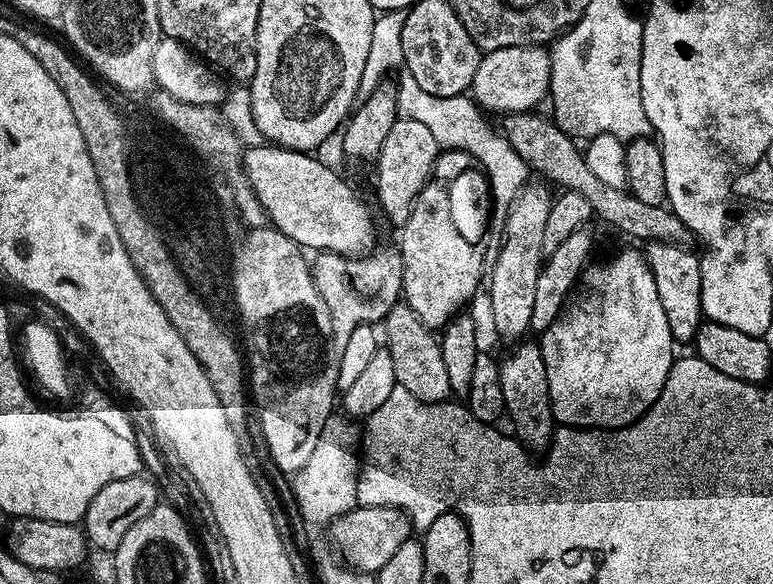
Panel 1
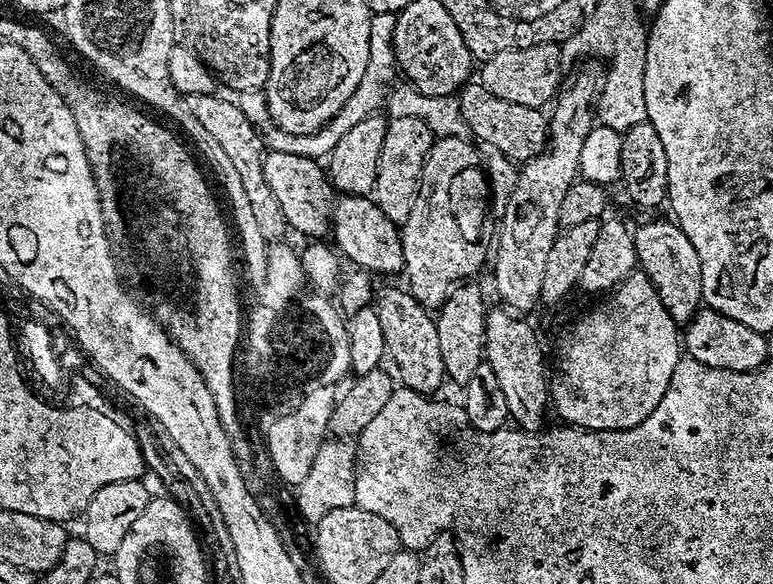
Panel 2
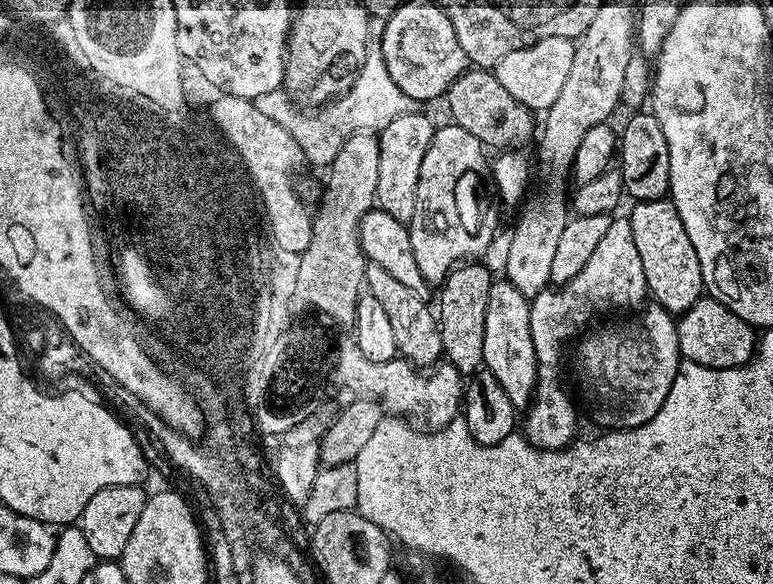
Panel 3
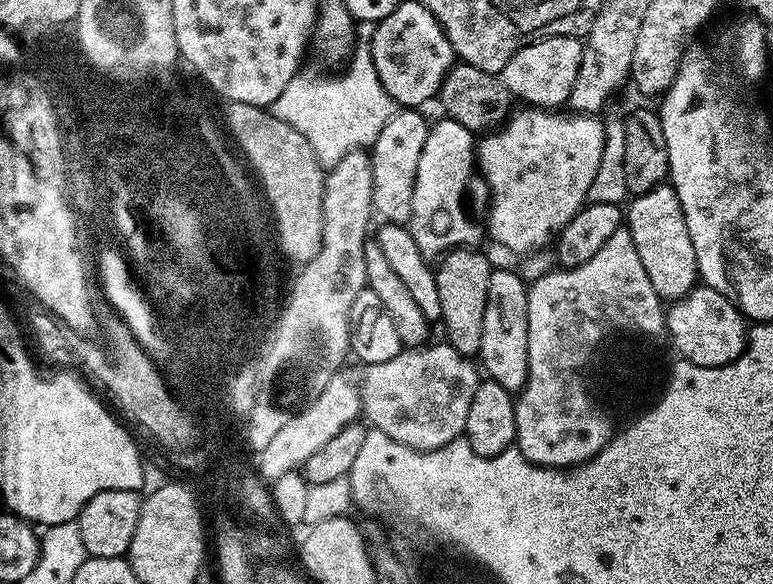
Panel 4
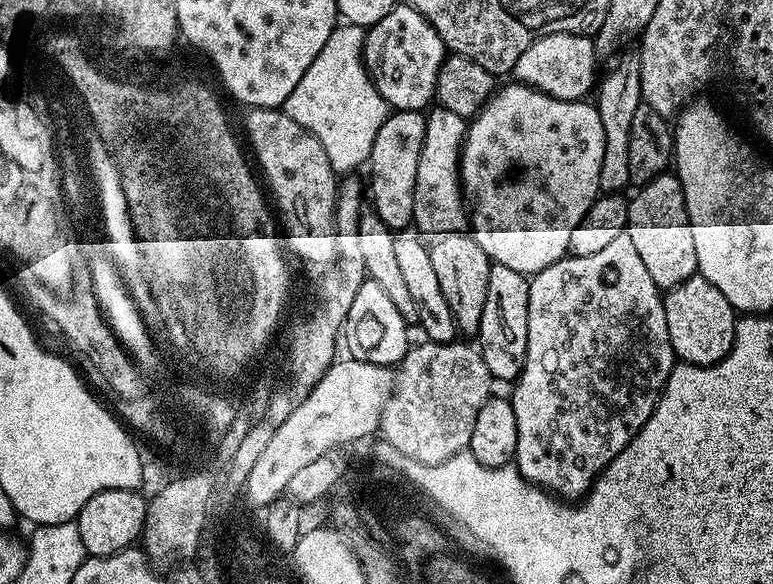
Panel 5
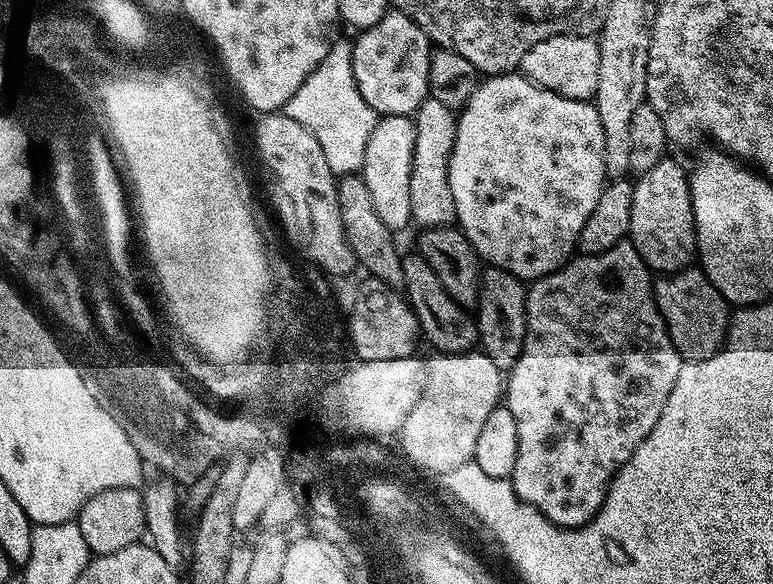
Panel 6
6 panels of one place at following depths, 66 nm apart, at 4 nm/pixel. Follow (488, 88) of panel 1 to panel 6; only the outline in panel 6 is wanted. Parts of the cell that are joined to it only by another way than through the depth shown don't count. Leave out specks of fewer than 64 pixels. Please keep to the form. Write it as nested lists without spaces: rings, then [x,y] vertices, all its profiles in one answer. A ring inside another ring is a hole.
[[[551,36],[538,46],[530,46],[522,58],[519,71],[527,76],[538,86],[550,90],[559,96],[565,96],[571,100],[591,101],[598,90],[598,58],[600,57],[600,45],[590,36]]]

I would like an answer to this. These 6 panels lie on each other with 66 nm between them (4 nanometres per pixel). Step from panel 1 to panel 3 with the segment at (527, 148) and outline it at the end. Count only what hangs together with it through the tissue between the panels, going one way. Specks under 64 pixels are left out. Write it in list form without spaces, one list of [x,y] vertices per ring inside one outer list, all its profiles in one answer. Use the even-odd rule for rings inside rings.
[[[469,67],[448,87],[446,101],[451,123],[462,126],[469,134],[474,134],[485,149],[516,150],[538,132],[538,120],[532,109],[522,106],[518,98],[506,94],[502,82],[498,82],[495,71],[486,68]]]

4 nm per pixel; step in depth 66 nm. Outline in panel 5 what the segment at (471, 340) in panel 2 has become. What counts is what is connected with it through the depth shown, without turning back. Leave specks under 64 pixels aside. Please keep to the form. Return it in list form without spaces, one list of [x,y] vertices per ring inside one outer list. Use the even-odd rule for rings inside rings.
[[[467,231],[439,236],[431,243],[428,248],[430,263],[434,266],[434,274],[438,277],[438,286],[442,286],[442,295],[450,304],[450,314],[454,316],[457,333],[464,338],[479,337],[492,261]]]

